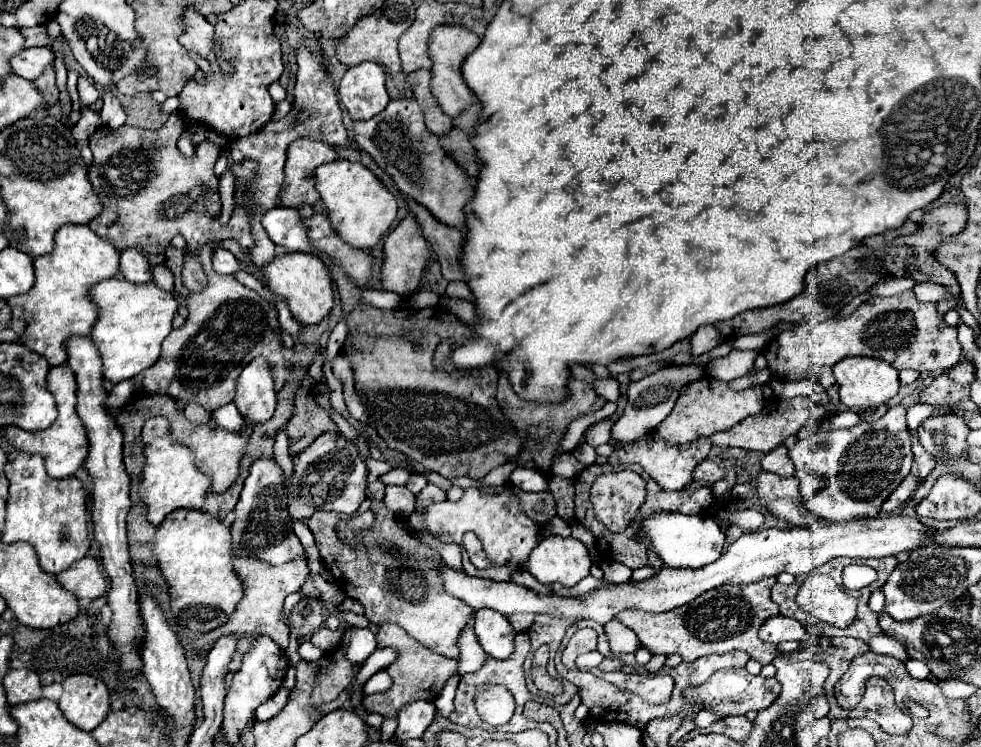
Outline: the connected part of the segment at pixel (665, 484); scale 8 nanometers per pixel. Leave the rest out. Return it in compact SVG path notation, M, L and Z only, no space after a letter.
M652 431L652 433L644 435L636 443L618 445L616 451L610 455L608 463L610 465L616 465L616 463L638 463L662 489L680 491L688 483L694 481L694 469L696 469L698 463L702 463L708 457L710 447L712 447L712 443L708 441L708 437L700 437L700 439L692 441L692 443L686 443L686 445L670 445L656 431Z

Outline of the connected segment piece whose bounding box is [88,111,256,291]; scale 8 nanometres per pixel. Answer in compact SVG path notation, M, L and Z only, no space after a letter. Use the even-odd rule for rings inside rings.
M172 111L168 121L156 131L130 125L122 125L120 129L98 127L96 133L90 135L94 161L90 165L88 177L104 205L104 211L88 225L100 237L110 239L120 251L136 247L146 255L154 251L152 247L168 245L172 237L182 235L188 245L182 267L184 287L190 291L202 291L208 285L208 277L202 269L198 249L206 243L224 239L236 239L244 249L252 249L254 237L250 233L250 217L256 206L253 198L246 195L249 202L246 206L234 203L230 221L226 225L222 225L218 217L206 213L206 195L218 193L214 163L224 149L230 150L230 145L220 147L210 141L202 141L200 145L196 145L194 157L186 157L178 151L176 141L178 111Z

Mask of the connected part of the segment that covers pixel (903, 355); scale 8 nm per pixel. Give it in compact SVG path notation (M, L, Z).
M904 291L894 297L870 297L864 301L848 319L840 321L824 321L824 323L804 323L800 327L782 331L766 349L768 369L782 381L798 381L798 379L816 379L824 389L834 385L832 367L844 357L880 357L890 363L894 369L914 369L918 373L936 373L952 367L962 357L962 345L956 339L956 327L950 327L940 317L936 303L922 303L916 299L914 291Z

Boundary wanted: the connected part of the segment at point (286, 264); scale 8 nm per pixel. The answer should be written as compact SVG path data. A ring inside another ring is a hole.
M282 253L274 261L270 261L264 267L264 281L272 287L274 293L278 293L292 313L292 317L302 325L320 323L334 305L334 291L332 291L332 279L326 265L310 255L310 253Z

